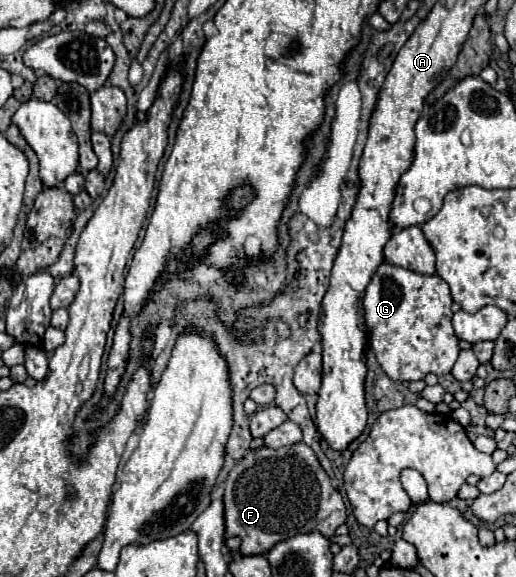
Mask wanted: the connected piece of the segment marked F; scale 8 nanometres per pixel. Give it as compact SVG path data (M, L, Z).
M303 442L293 446L283 446L279 450L271 450L271 448L249 450L229 472L225 480L223 500L225 500L227 536L241 536L243 540L239 550L241 554L265 554L277 542L309 530L321 530L325 536L333 536L335 528L347 520L347 510L341 500L341 494L333 488L329 476L321 468L313 450Z

